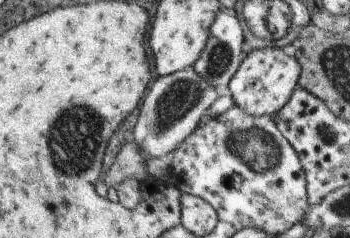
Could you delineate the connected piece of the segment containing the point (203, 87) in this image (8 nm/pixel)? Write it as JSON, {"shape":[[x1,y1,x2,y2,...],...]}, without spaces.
{"shape":[[187,67,170,75,159,77,149,88,136,126,133,130,134,143,139,146,141,154,147,160,167,156,173,152,200,124,205,111,214,104,221,94,195,72]]}

